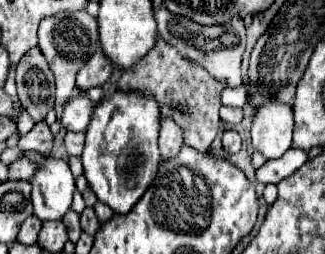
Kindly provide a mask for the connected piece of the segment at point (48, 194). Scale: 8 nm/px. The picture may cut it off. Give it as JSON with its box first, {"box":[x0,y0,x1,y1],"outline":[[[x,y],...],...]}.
{"box":[26,153,76,221],"outline":[[[32,153],[26,157],[40,163],[40,171],[36,171],[34,179],[30,181],[34,215],[40,221],[62,219],[72,205],[72,193],[76,189],[68,163],[62,159],[40,157]]]}

